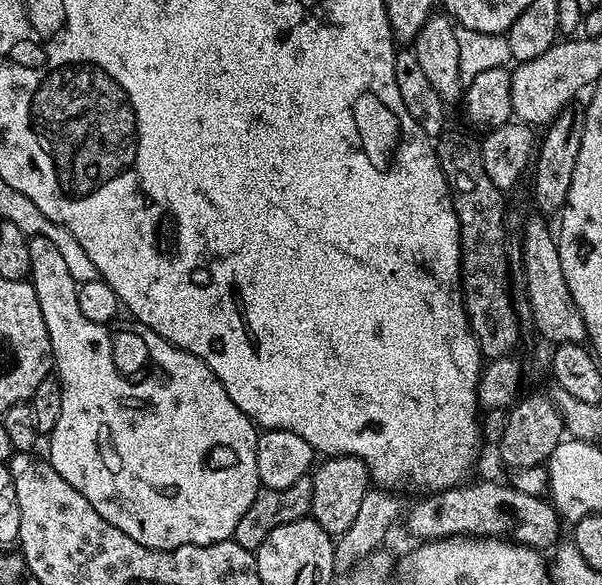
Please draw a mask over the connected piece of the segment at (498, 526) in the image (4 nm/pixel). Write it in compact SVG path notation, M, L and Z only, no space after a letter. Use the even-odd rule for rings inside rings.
M477 481L474 485L462 483L444 489L438 493L430 493L422 496L421 502L409 513L409 533L418 542L438 541L444 537L499 537L502 539L512 539L519 545L527 545L530 549L538 551L552 550L554 546L562 540L561 526L563 520L558 513L552 500L544 496L524 494L510 483L500 485L497 481Z

